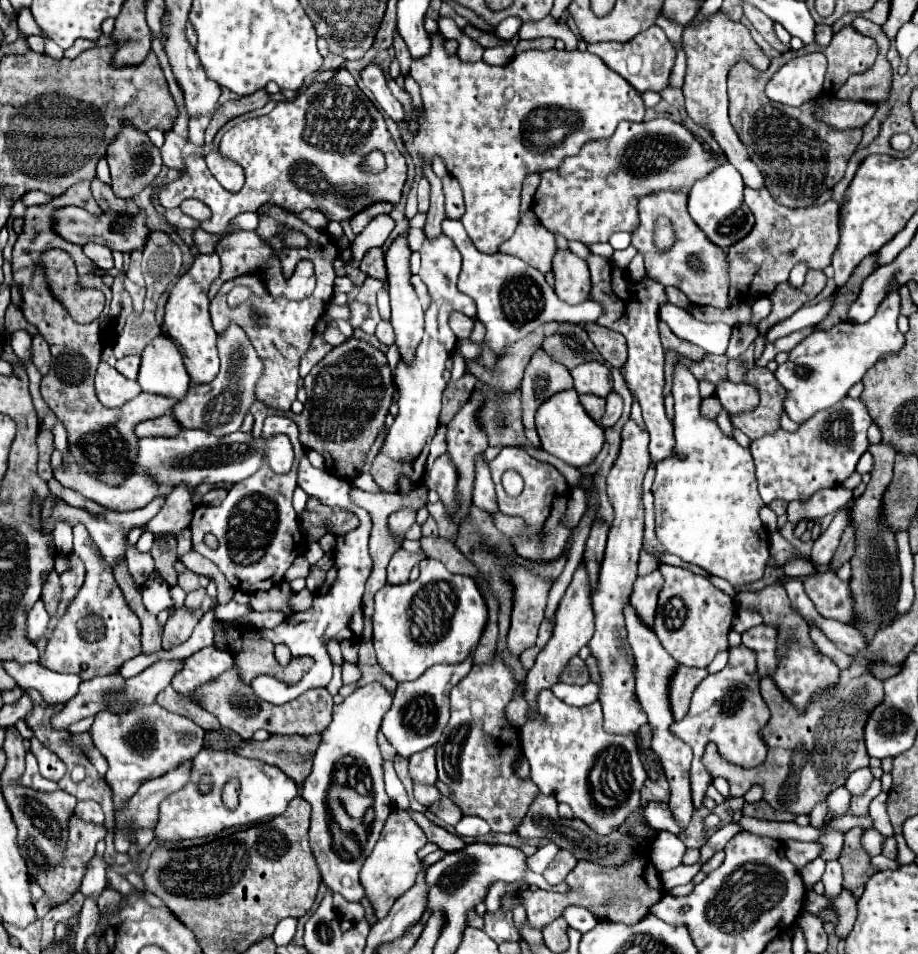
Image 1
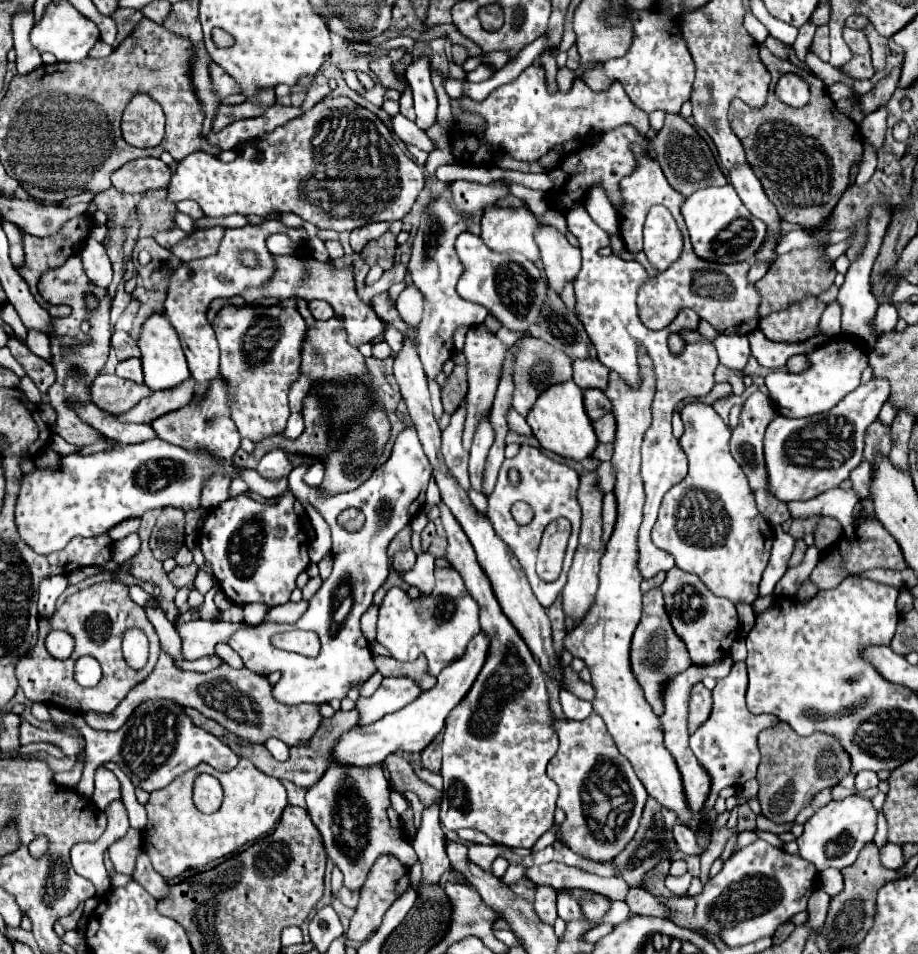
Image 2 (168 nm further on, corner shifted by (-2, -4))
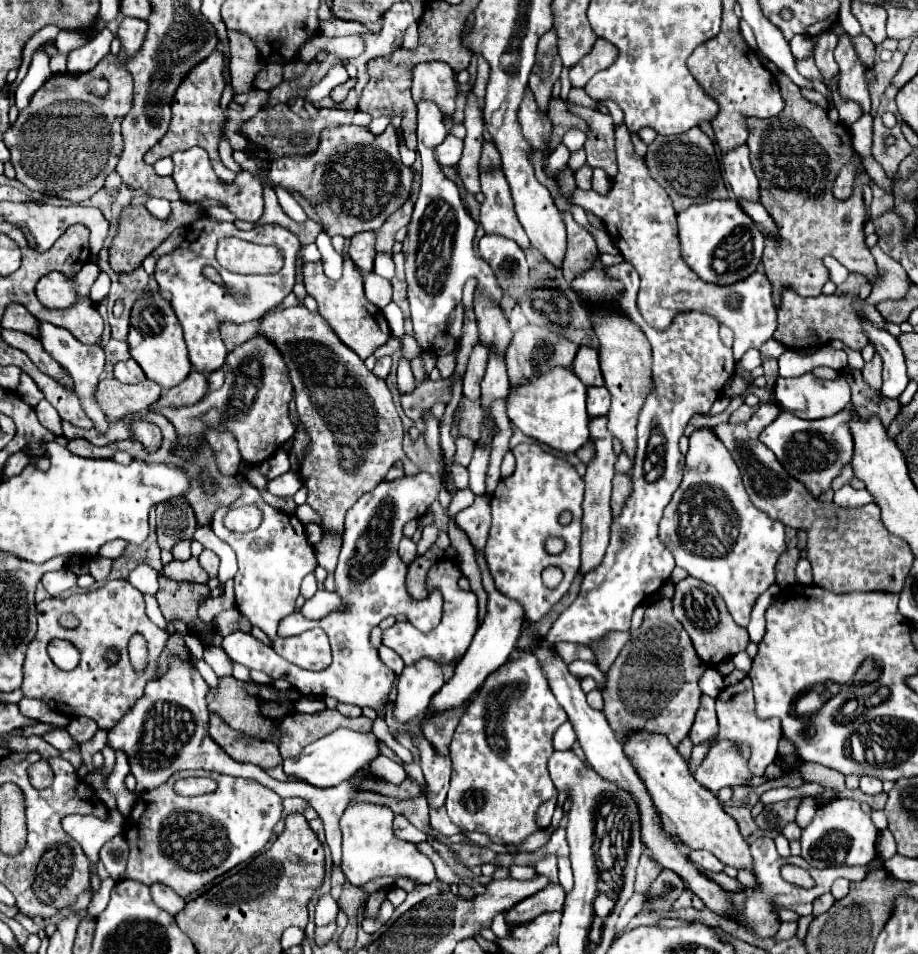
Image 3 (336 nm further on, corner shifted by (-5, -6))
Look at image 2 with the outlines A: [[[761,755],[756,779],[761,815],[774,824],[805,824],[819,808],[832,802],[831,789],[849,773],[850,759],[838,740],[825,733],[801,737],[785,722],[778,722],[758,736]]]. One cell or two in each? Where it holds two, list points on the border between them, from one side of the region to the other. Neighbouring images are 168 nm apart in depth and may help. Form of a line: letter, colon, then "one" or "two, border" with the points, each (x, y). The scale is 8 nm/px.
A: two, border (830, 789), (826, 787), (821, 789), (795, 816), (794, 822)

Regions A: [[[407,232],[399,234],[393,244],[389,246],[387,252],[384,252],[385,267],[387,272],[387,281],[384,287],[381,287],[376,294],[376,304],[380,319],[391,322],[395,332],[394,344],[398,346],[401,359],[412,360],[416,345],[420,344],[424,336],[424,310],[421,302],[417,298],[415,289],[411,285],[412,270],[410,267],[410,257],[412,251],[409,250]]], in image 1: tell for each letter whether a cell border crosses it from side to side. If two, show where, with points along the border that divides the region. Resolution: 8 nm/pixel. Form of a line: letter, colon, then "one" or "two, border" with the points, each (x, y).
A: two, border (385, 286), (389, 294), (390, 320)

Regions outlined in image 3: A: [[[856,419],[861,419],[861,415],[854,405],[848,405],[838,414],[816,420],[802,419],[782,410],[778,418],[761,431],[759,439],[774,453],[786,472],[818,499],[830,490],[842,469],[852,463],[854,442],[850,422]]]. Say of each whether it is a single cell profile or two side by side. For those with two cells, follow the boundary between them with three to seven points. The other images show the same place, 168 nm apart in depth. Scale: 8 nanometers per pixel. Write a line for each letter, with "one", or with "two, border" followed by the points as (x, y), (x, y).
A: one

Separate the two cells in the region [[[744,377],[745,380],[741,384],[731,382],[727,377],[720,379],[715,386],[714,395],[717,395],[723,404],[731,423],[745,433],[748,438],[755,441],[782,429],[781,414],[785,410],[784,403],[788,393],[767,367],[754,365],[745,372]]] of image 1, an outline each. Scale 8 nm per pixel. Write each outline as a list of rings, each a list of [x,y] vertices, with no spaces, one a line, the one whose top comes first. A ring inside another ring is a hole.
[[[754,365],[745,372],[743,383],[749,384],[758,393],[759,405],[748,412],[728,414],[729,420],[752,441],[780,431],[781,414],[785,410],[788,393],[767,367]]]
[[[727,377],[718,381],[714,395],[717,395],[728,414],[748,412],[759,405],[760,401],[758,393],[751,385],[731,382]]]

